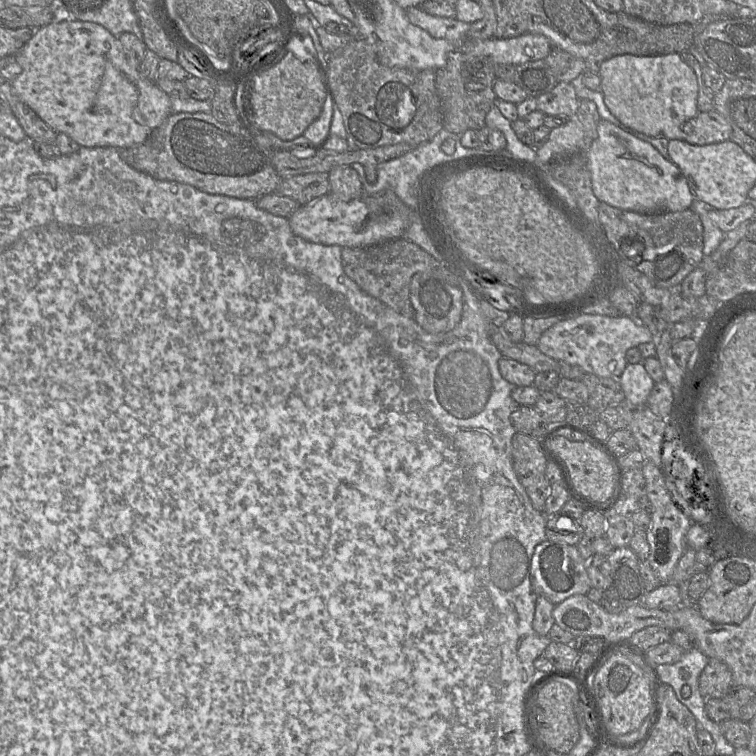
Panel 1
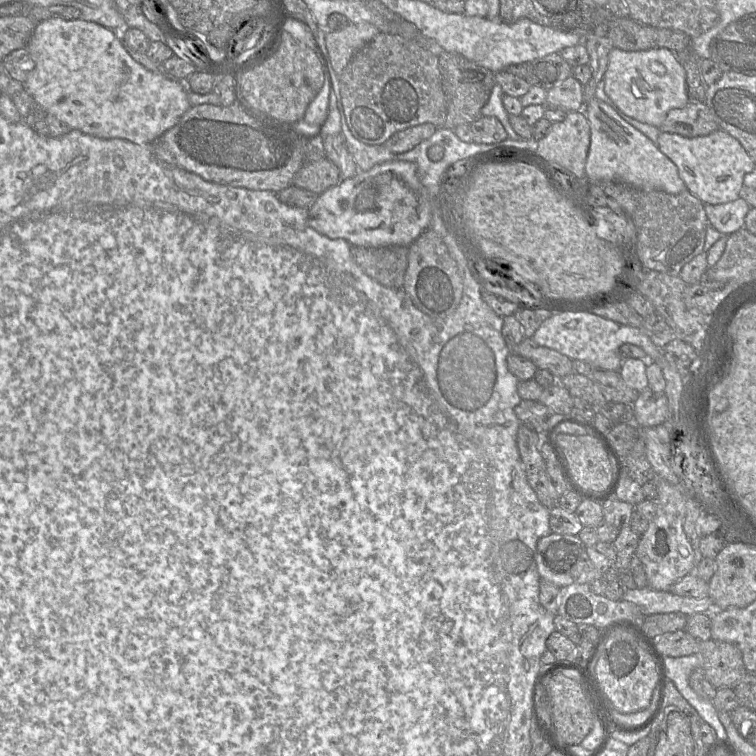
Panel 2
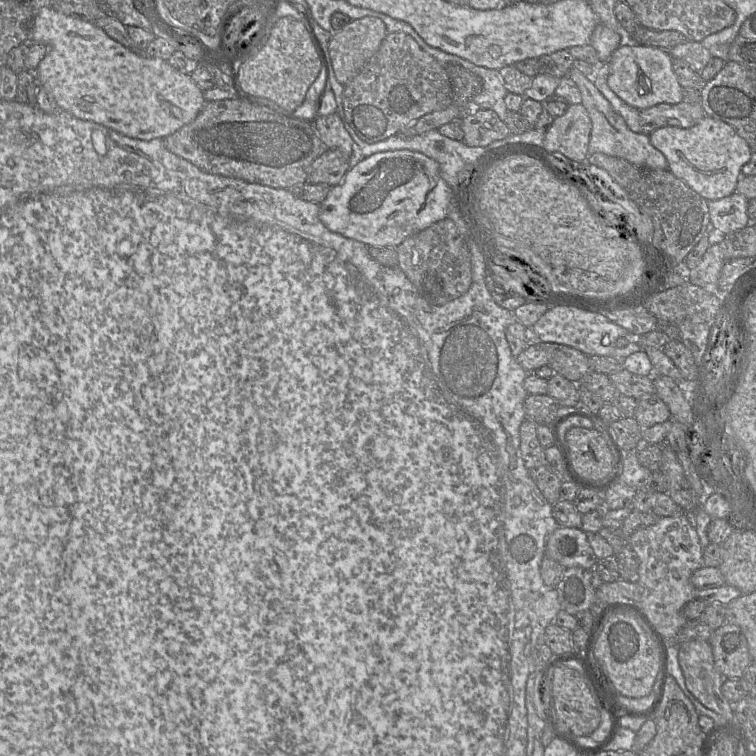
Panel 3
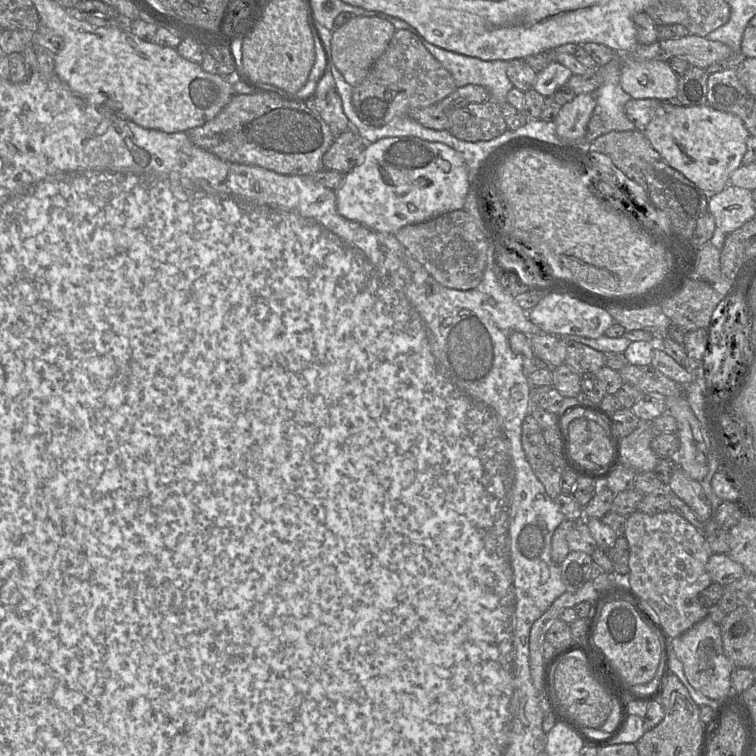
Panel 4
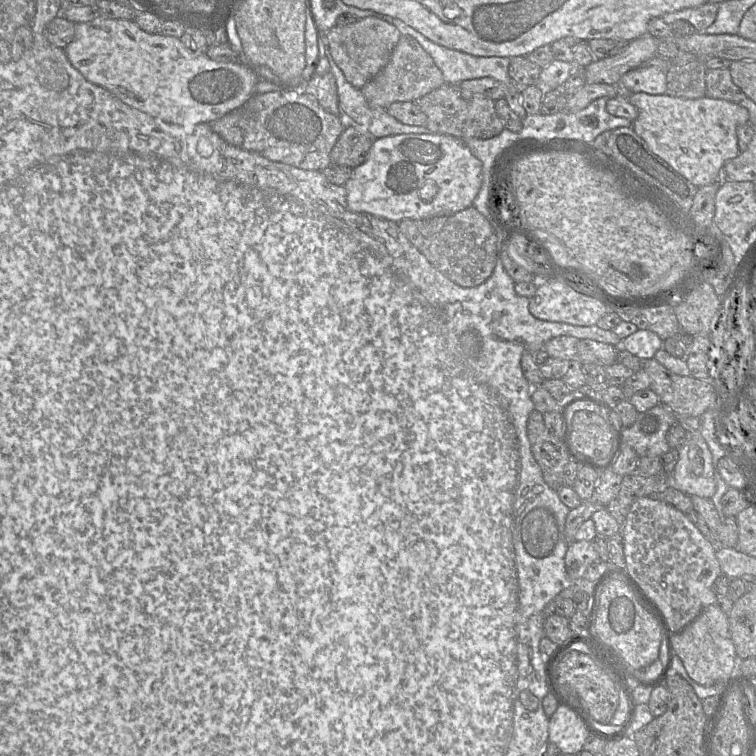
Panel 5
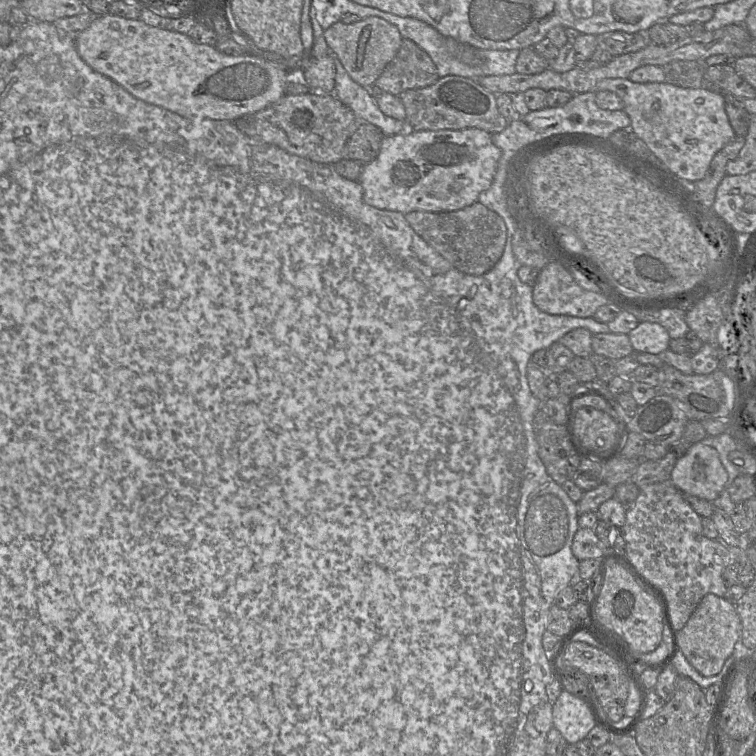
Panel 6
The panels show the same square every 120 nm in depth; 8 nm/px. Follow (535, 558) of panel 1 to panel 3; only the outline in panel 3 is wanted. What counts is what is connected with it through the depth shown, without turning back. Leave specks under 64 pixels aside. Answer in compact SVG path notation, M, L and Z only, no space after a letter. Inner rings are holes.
M558 527L546 540L544 555L564 568L582 567L591 570L596 562L587 533L581 528Z

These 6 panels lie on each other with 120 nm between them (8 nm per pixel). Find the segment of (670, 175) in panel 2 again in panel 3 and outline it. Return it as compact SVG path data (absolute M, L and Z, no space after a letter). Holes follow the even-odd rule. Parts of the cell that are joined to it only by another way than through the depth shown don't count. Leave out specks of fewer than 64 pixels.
M573 67L569 71L568 76L577 85L582 97L581 104L587 110L592 122L587 158L594 153L603 153L624 159L639 167L656 170L668 169L667 159L651 144L649 135L631 131L624 119L613 109L611 104L587 76Z

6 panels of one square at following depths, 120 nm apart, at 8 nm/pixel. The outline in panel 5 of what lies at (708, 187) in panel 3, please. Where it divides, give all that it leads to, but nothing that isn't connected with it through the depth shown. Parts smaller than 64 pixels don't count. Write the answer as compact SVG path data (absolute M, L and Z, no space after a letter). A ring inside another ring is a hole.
M643 92L627 94L627 99L638 109L638 117L632 122L635 133L654 154L697 187L718 180L724 165L740 153L736 129L749 123L749 112L738 104L708 96L684 99Z

